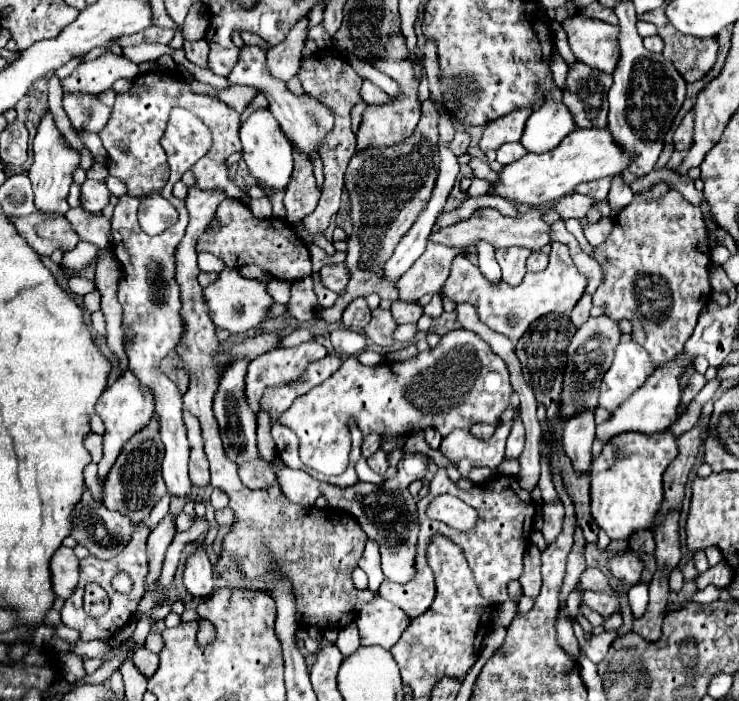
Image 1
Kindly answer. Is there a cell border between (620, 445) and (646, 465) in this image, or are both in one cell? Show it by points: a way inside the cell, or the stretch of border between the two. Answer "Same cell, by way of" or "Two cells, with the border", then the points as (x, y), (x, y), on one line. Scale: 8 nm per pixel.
Same cell, by way of (638, 448)

